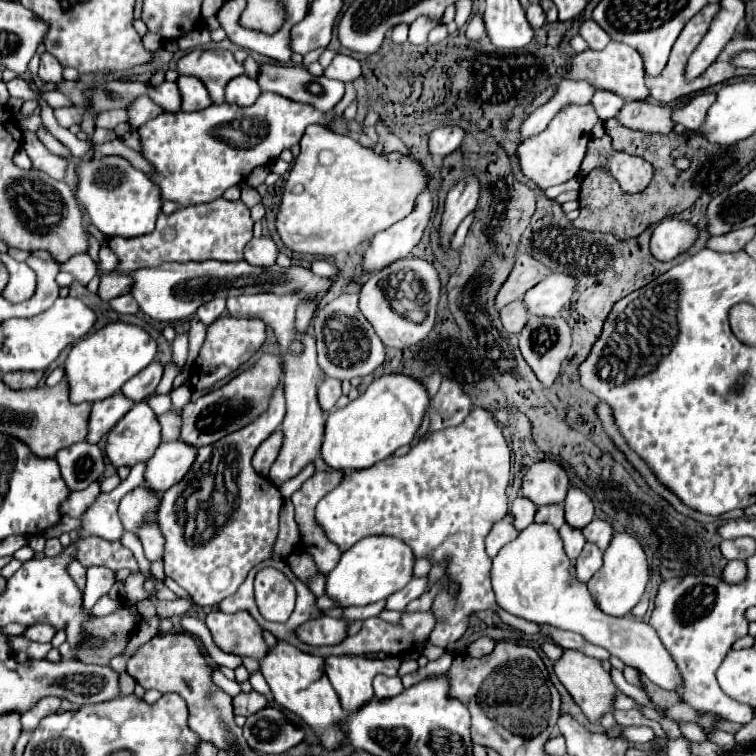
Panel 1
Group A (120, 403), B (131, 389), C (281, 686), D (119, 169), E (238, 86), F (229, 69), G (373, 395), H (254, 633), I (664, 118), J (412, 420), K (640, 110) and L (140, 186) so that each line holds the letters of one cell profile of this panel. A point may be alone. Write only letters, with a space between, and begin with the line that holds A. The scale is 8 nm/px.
A
B
C
D L
E
F
G J
H
I K

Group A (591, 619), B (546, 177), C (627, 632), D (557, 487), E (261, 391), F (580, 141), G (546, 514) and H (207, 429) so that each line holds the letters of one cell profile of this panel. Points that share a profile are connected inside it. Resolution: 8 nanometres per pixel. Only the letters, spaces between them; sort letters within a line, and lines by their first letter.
A C
B F
D
E H
G

